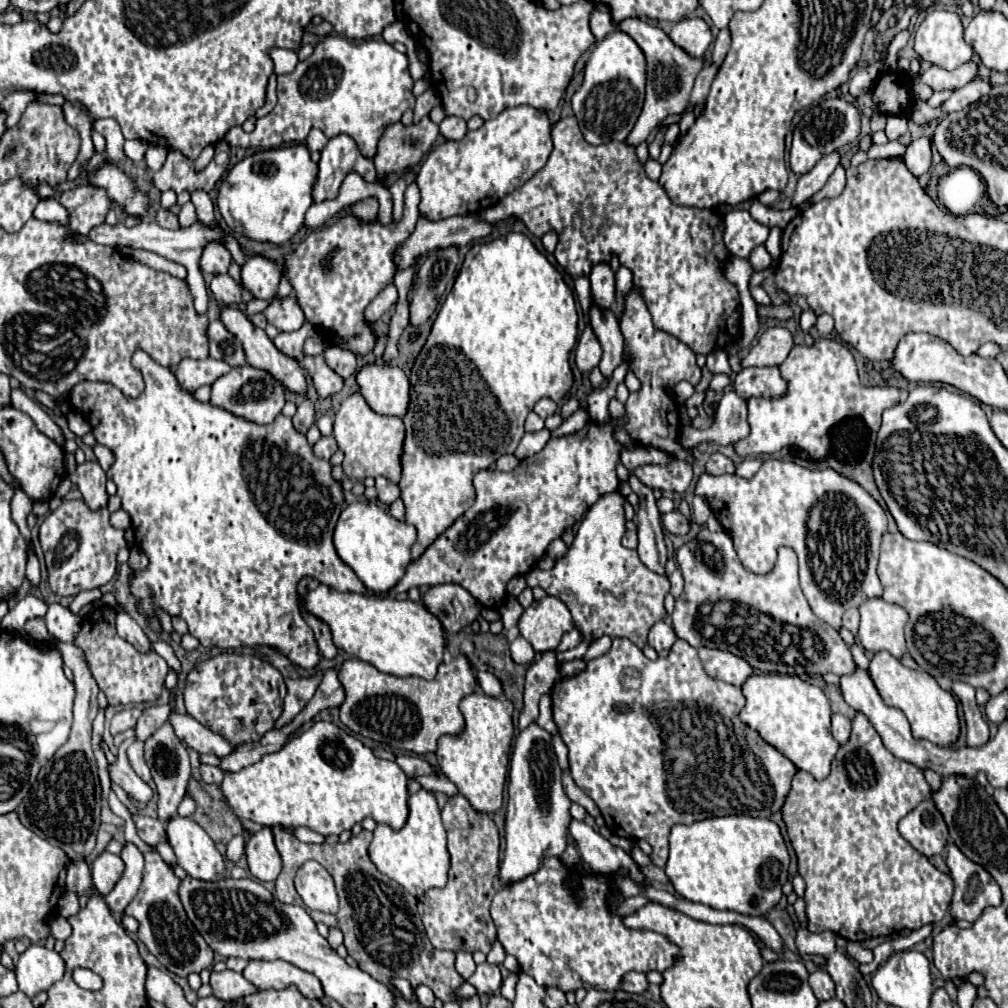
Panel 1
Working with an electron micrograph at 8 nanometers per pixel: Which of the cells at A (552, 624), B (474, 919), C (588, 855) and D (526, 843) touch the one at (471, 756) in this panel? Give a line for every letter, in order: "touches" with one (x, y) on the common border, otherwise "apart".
A: apart
B: touches (471, 805)
C: apart
D: touches (508, 770)

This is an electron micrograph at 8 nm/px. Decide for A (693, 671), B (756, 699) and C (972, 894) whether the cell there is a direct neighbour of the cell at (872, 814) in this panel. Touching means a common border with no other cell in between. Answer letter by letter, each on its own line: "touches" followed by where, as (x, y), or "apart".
A: touches (789, 790)
B: touches (829, 772)
C: touches (952, 890)

